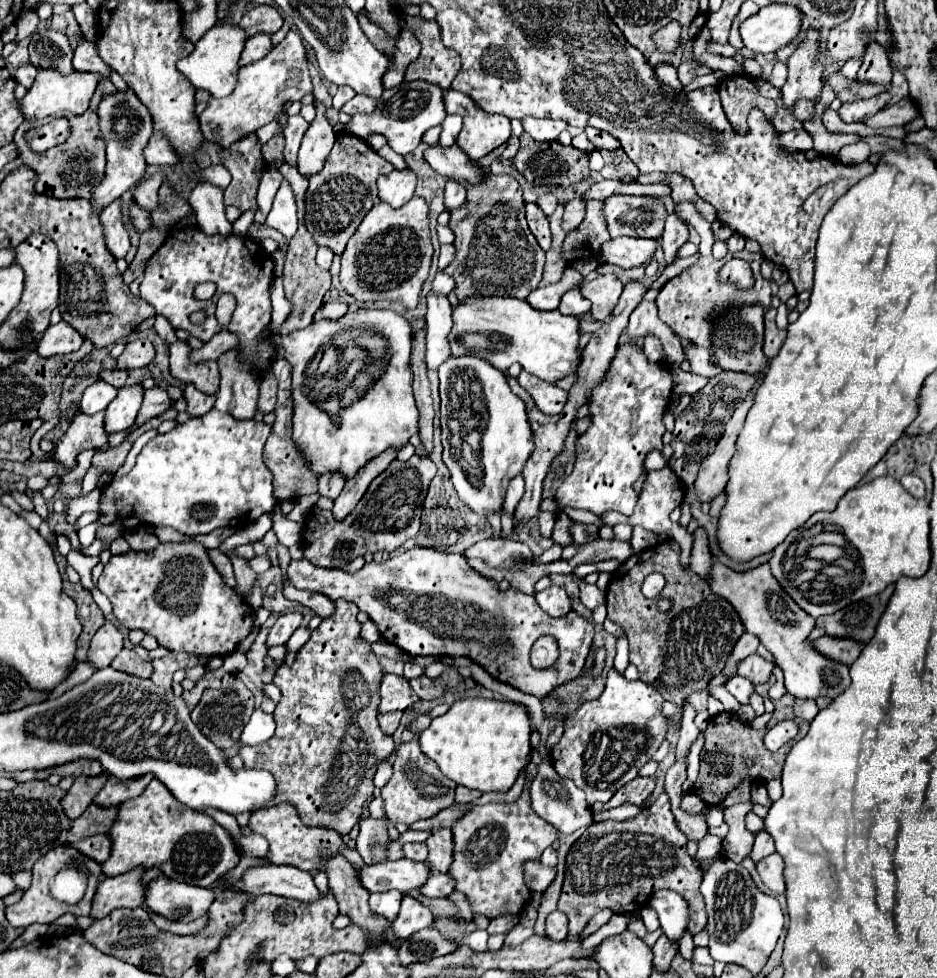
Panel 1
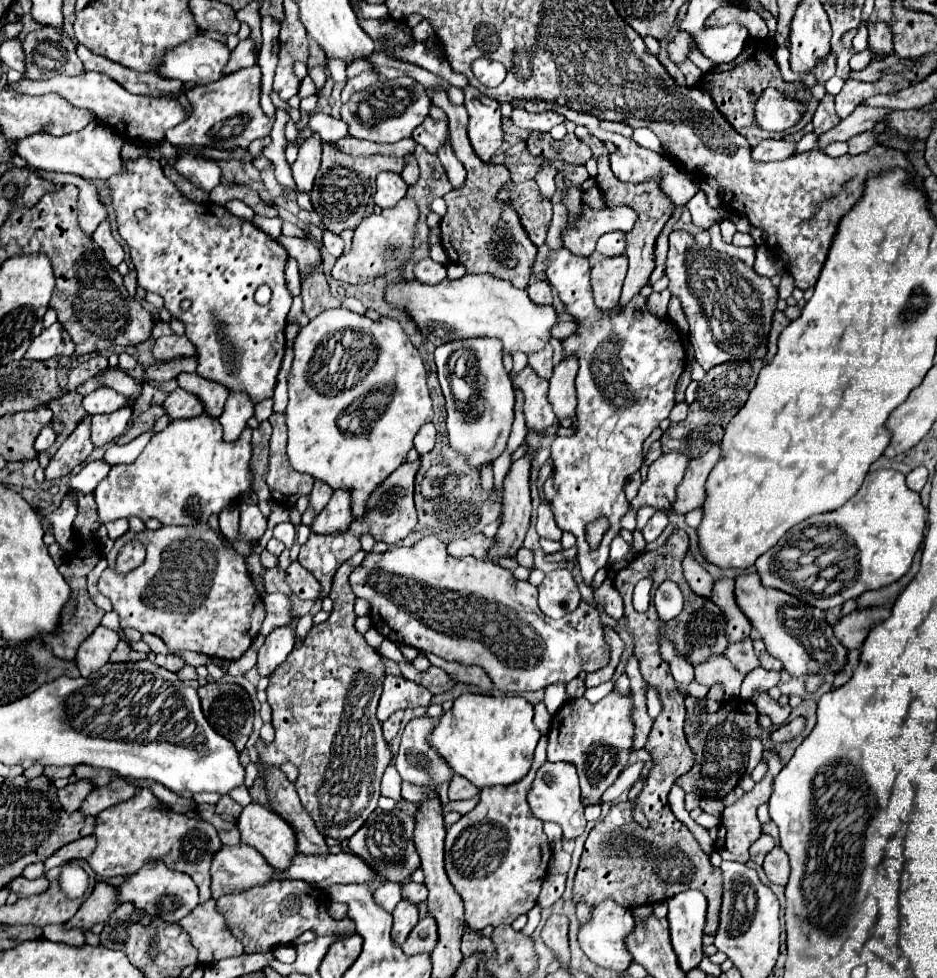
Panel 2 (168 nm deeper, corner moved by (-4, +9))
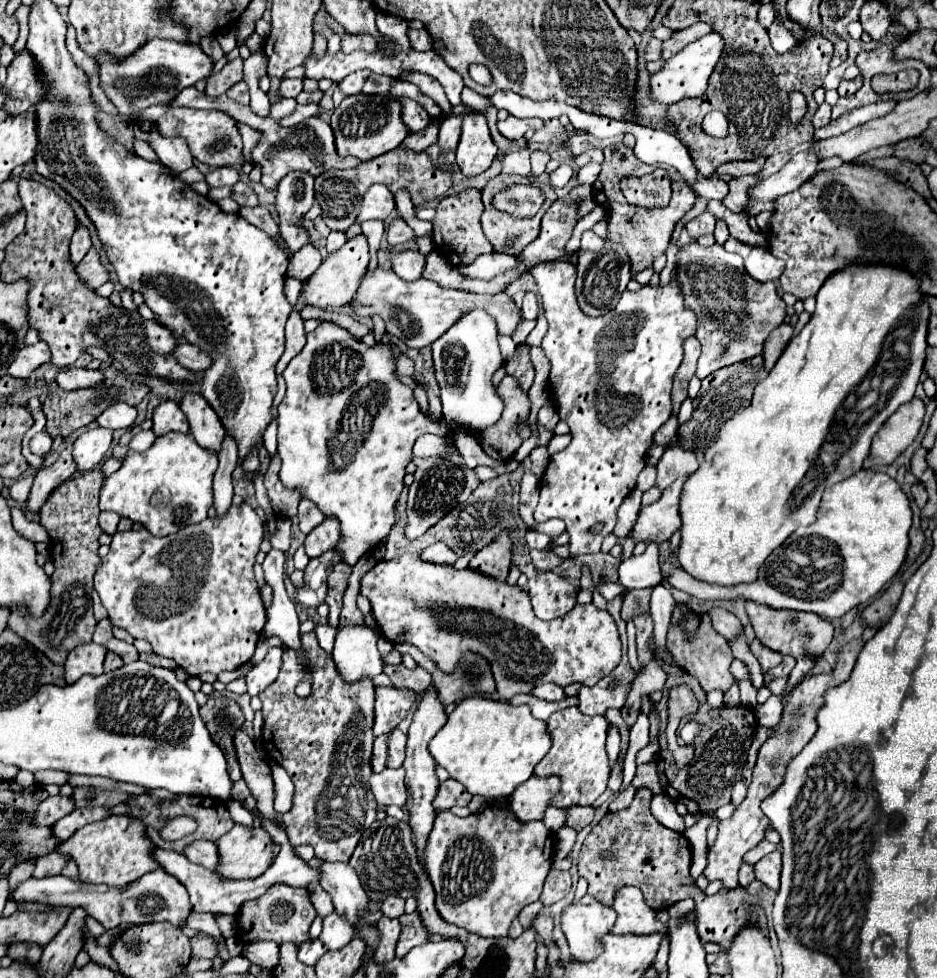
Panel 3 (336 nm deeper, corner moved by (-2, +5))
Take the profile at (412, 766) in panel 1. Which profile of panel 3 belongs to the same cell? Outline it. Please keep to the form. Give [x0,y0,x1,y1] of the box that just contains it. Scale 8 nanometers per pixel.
[386,729,406,767]

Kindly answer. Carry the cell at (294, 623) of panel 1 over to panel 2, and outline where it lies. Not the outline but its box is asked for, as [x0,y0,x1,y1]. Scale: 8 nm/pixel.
[258,617,298,675]

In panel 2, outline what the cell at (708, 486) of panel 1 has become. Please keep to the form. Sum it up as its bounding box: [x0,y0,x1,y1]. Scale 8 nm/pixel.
[672,443,720,513]

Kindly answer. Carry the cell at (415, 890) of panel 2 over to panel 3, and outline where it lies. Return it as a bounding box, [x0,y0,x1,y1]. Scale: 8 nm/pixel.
[380,897,404,919]

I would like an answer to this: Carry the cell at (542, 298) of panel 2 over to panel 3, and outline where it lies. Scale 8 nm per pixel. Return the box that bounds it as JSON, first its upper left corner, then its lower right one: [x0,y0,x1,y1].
[522,293,538,319]

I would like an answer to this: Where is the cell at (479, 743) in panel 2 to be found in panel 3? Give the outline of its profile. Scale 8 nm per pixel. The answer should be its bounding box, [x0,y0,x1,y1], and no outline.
[430,695,550,799]

